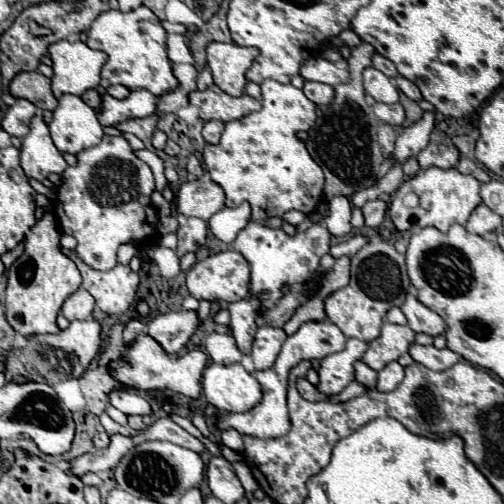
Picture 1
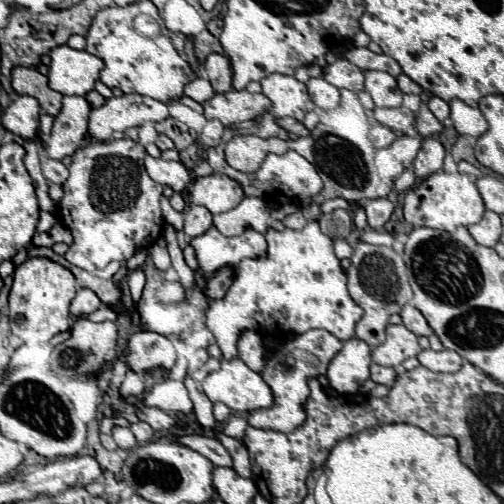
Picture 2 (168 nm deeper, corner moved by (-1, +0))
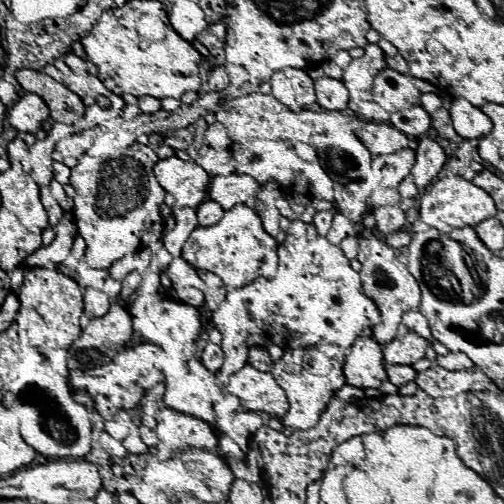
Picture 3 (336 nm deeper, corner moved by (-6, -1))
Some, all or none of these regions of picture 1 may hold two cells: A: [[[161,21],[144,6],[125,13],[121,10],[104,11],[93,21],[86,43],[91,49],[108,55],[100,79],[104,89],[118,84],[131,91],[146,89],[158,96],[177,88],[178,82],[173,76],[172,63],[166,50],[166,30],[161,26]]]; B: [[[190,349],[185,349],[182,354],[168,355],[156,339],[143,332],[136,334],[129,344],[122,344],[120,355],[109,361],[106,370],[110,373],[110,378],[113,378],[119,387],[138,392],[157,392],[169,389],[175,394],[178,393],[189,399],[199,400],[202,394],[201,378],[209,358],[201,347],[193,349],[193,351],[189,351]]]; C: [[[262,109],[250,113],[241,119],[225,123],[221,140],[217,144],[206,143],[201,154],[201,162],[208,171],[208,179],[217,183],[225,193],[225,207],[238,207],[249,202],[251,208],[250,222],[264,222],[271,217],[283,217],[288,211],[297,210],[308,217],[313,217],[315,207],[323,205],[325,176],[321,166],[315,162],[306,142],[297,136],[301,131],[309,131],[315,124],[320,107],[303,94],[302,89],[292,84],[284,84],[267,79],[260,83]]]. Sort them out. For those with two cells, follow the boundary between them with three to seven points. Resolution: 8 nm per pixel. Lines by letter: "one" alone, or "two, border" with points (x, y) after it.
A: one
B: one
C: one

